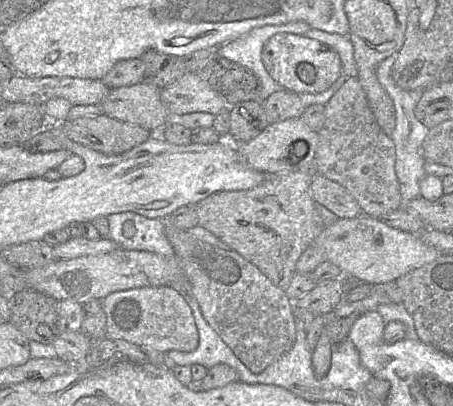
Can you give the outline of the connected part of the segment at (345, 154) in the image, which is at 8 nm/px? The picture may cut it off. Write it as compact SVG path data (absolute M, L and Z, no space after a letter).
M348 77L325 105L325 123L318 131L318 136L319 143L314 162L315 175L321 175L344 187L355 198L363 213L373 218L380 218L404 205L395 171L395 144L377 123L357 77Z

